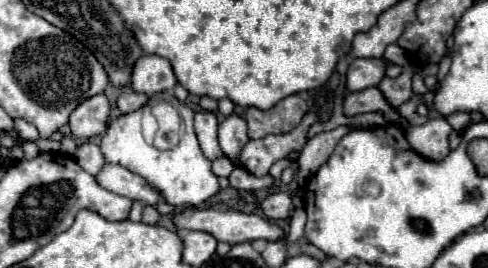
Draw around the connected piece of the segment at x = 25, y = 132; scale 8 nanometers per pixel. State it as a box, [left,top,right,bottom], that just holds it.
[16,120,40,140]

